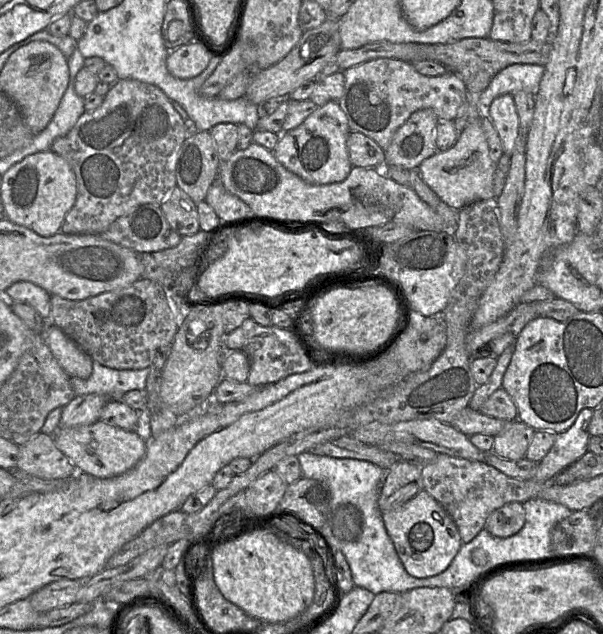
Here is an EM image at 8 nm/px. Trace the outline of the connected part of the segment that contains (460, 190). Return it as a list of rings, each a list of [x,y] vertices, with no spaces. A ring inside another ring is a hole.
[[[482,116],[460,133],[455,145],[425,159],[418,167],[423,181],[439,198],[457,210],[481,200],[494,198],[493,176],[497,165],[491,159],[489,146],[481,126]]]

